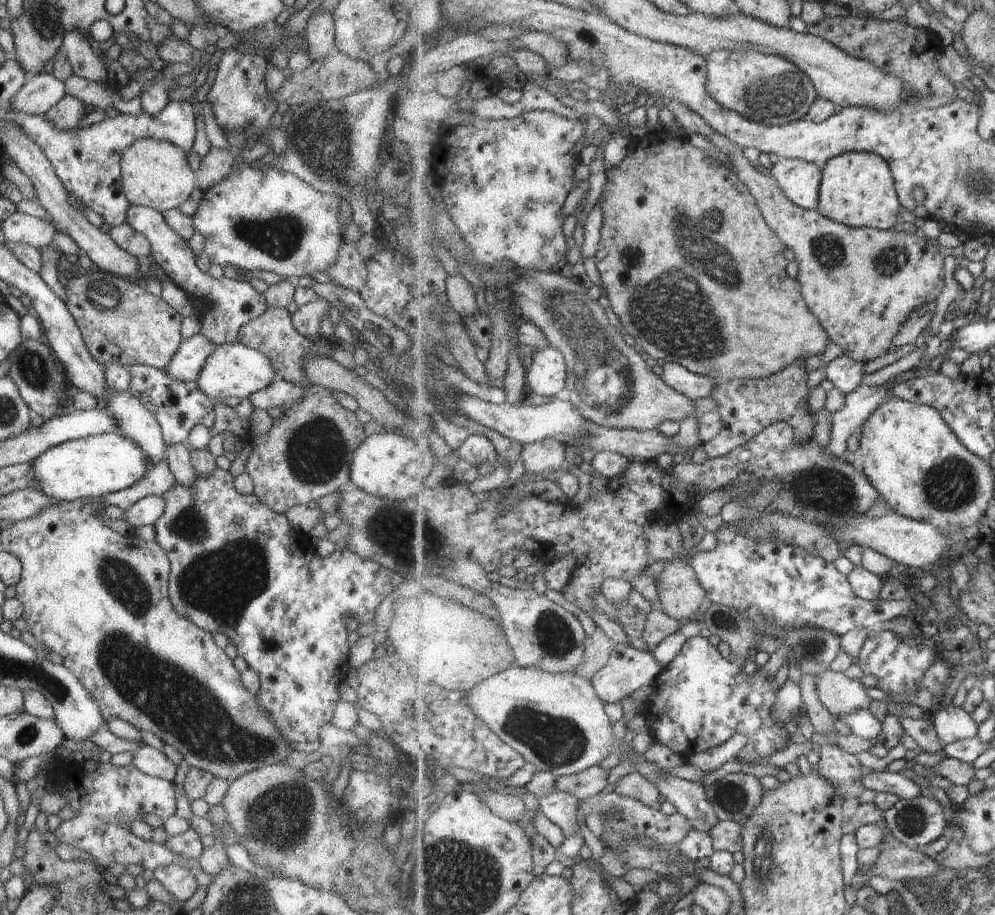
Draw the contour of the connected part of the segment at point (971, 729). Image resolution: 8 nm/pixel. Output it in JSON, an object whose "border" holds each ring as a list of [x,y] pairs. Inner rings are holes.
{"border":[[[952,703],[938,708],[932,715],[930,723],[935,726],[940,739],[946,745],[959,739],[975,738],[979,732],[977,730],[979,726],[975,724],[975,720],[971,718],[964,707],[958,707]]]}

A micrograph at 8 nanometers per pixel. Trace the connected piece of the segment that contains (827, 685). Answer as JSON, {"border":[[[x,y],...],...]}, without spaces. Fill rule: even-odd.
{"border":[[[824,670],[815,680],[820,702],[833,715],[852,713],[857,709],[868,709],[871,698],[861,681],[850,679],[845,673]]]}

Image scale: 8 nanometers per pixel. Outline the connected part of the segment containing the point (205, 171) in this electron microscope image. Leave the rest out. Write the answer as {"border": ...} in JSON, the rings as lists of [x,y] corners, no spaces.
{"border":[[[212,147],[202,156],[199,168],[195,171],[196,188],[205,191],[218,180],[225,178],[232,169],[234,158],[227,149]]]}

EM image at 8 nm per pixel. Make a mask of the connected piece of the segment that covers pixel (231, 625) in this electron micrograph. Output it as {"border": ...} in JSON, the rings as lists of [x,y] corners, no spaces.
{"border":[[[215,467],[214,471],[209,474],[195,475],[192,485],[180,485],[175,481],[169,490],[161,495],[164,500],[164,509],[161,516],[152,525],[155,531],[154,541],[165,551],[170,562],[168,597],[179,616],[186,618],[201,630],[211,634],[221,633],[225,635],[229,644],[236,648],[238,656],[245,661],[246,668],[258,677],[259,688],[254,697],[256,703],[268,713],[268,719],[274,724],[274,727],[281,733],[282,737],[285,737],[292,750],[306,753],[313,752],[321,746],[317,732],[319,732],[321,726],[330,724],[331,713],[339,699],[336,691],[337,684],[343,680],[348,668],[348,650],[350,647],[347,643],[347,630],[343,624],[344,614],[352,614],[359,623],[372,620],[377,604],[406,577],[377,564],[375,561],[354,555],[346,548],[334,550],[327,558],[315,556],[313,554],[313,541],[307,534],[294,529],[284,514],[274,513],[262,502],[259,502],[253,493],[245,496],[239,494],[234,489],[232,480],[233,478],[228,474],[228,470]]]}

